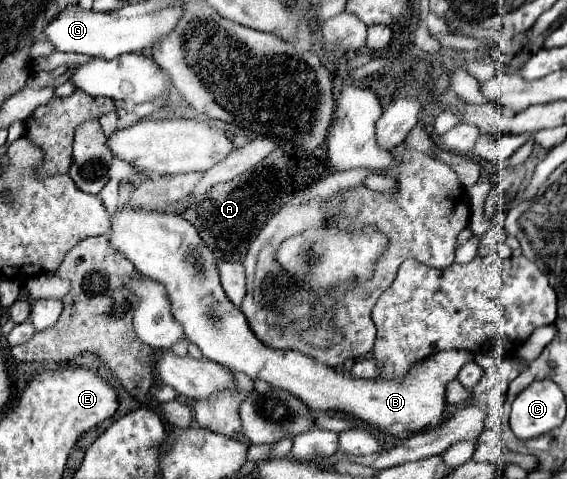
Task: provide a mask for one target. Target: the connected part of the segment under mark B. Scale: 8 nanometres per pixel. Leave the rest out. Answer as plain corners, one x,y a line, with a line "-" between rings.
120,206
112,214
108,238
110,246
126,256
142,276
166,288
174,320
184,326
188,342
196,344
206,360
242,372
252,380
264,380
274,388
282,388
296,398
302,398
302,402
314,410
344,410
354,418
378,426
394,438
404,440
420,430
438,426
444,420
446,384
458,376
464,364
474,360
472,352
448,350
424,358
400,378
354,378
350,372
338,372
302,352
272,350
264,346
252,334
240,308
226,298
214,254
208,250
198,230
182,216
162,210

